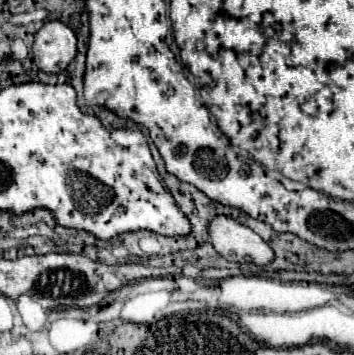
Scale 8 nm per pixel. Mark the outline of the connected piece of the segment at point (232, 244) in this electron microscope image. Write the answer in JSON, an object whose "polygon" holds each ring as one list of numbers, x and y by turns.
{"polygon":[[216,215,210,221,208,231,212,247,228,261,264,265,274,259,274,251,262,241,260,235,226,215]]}

